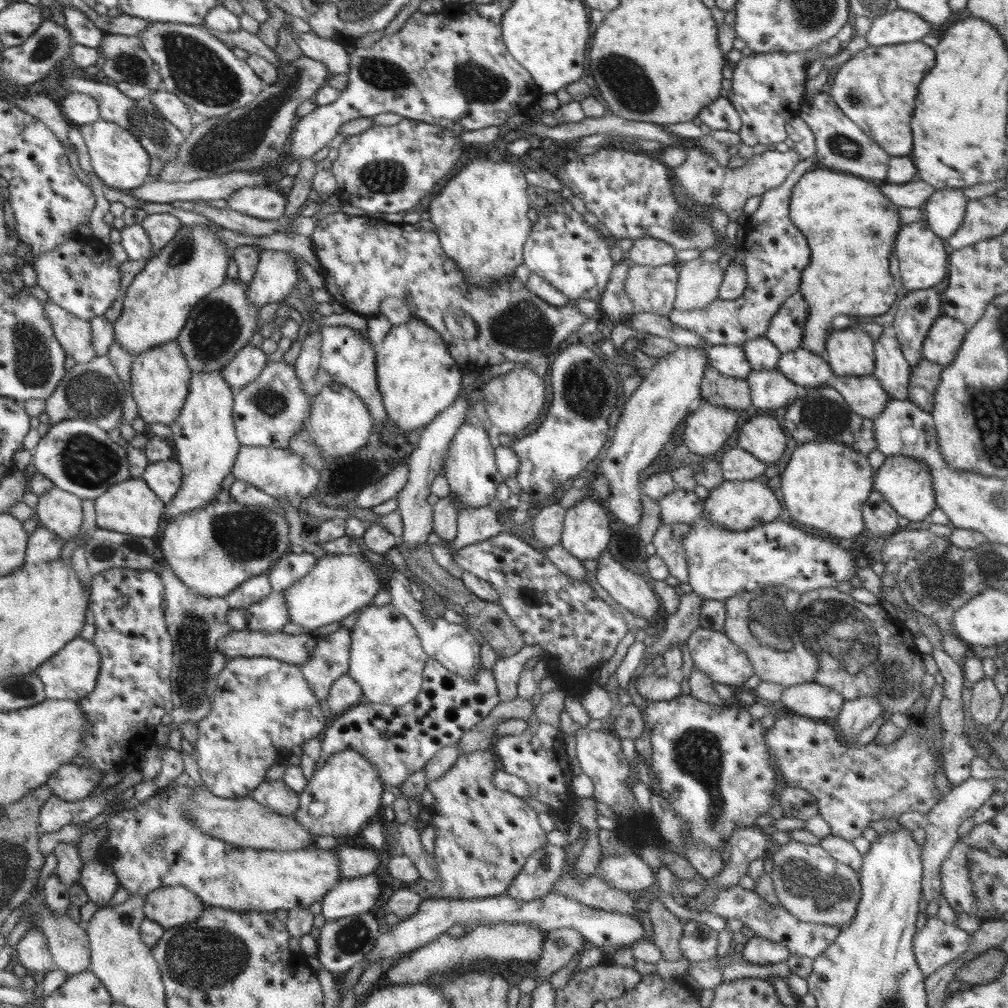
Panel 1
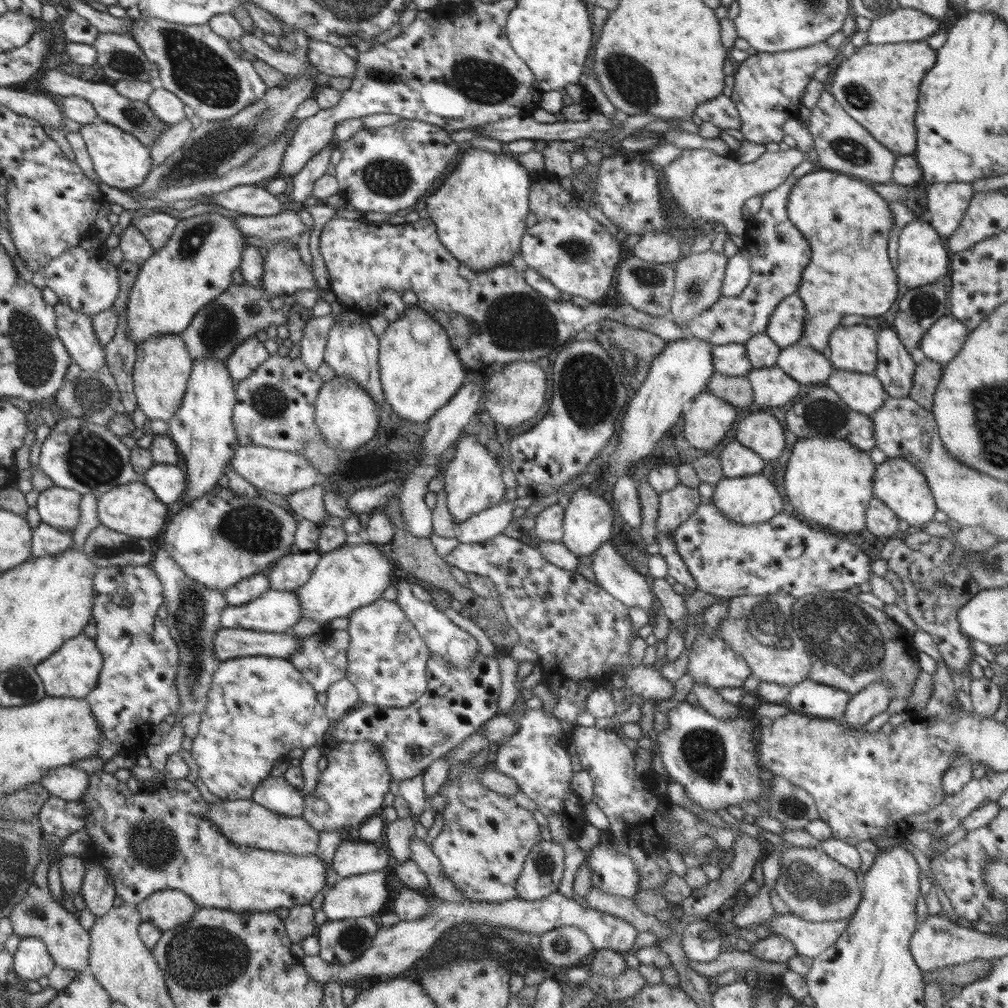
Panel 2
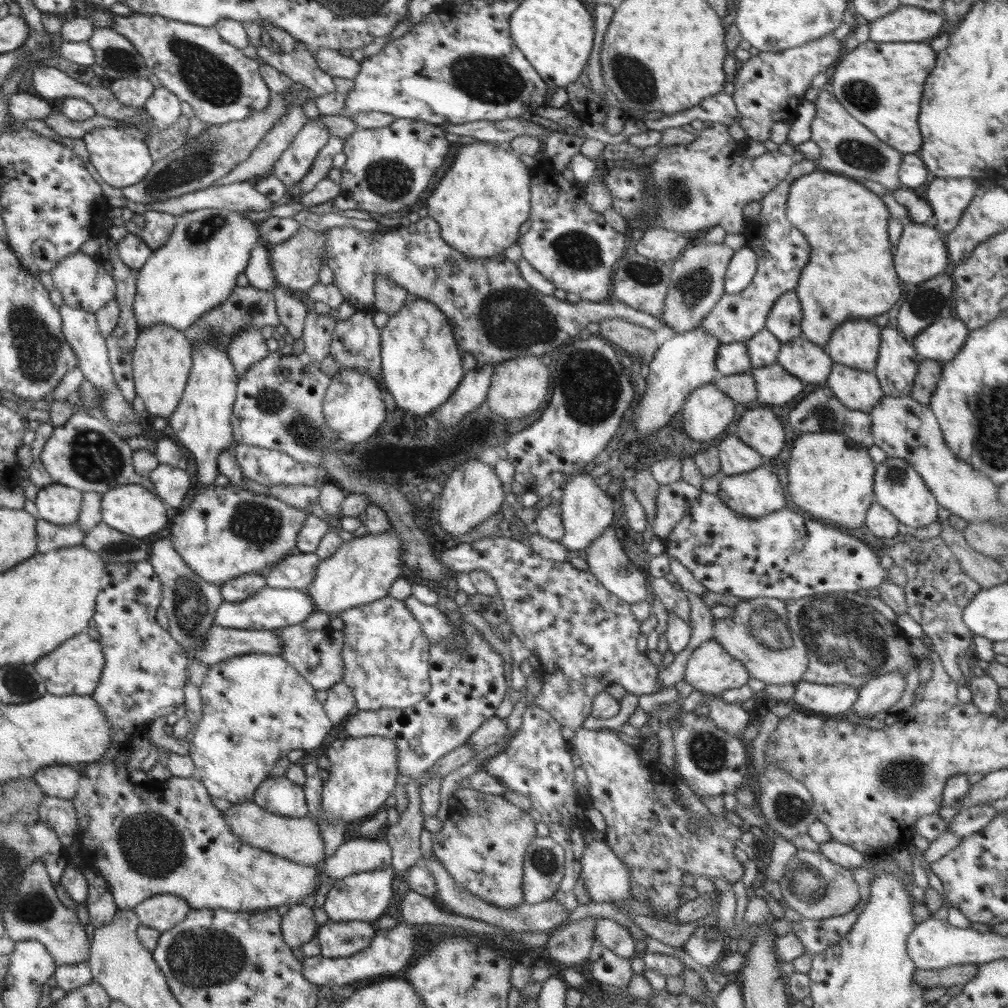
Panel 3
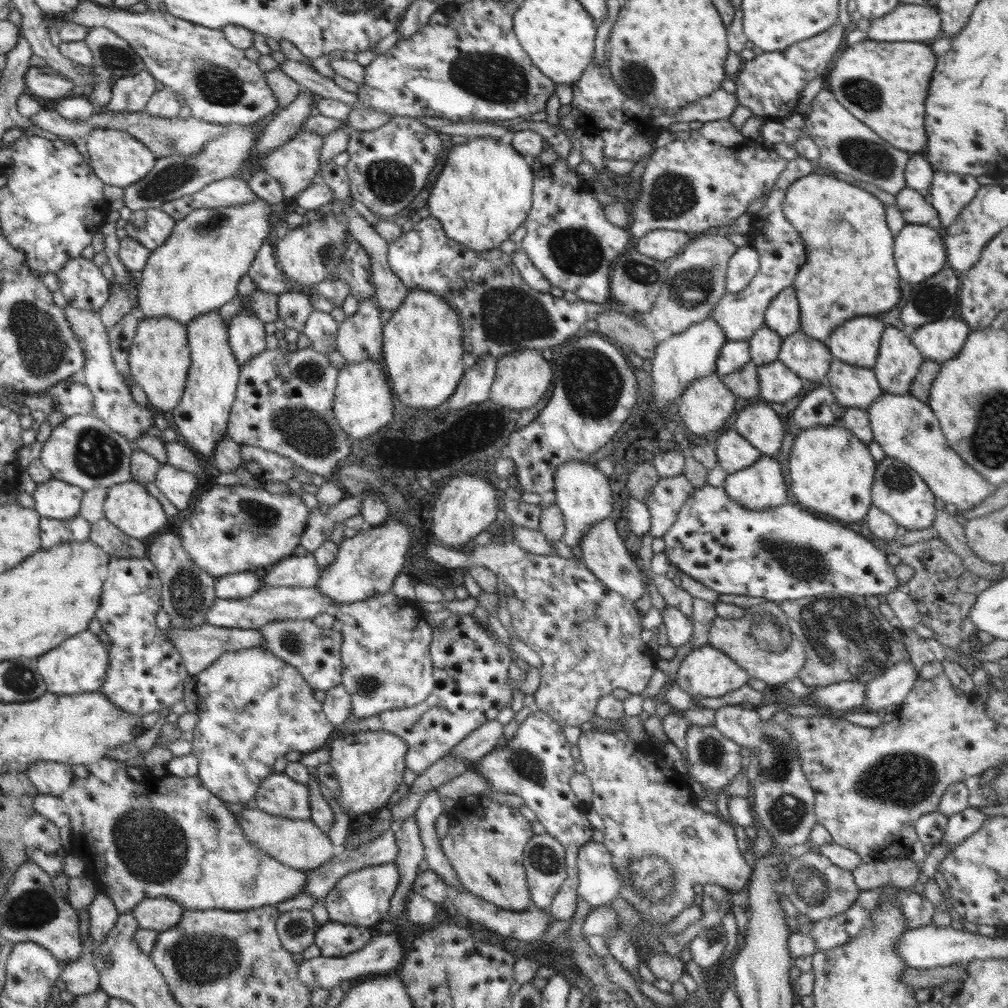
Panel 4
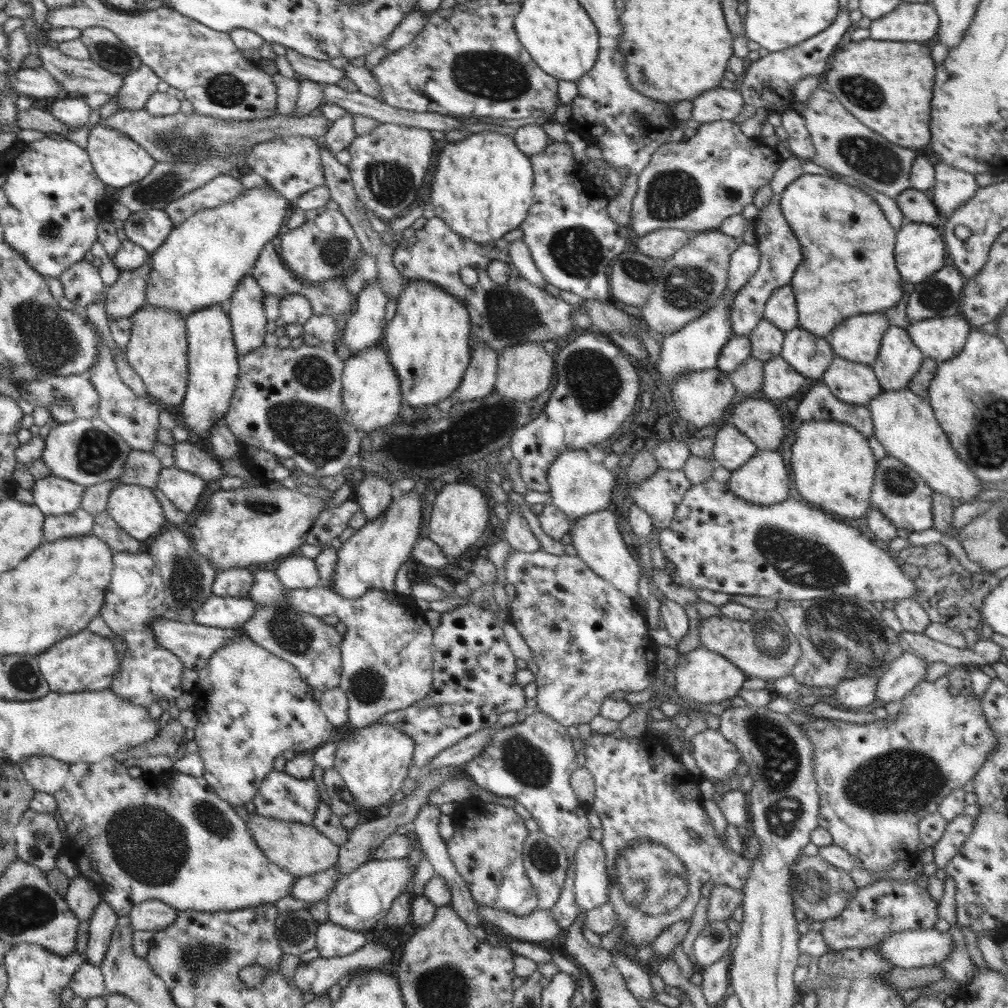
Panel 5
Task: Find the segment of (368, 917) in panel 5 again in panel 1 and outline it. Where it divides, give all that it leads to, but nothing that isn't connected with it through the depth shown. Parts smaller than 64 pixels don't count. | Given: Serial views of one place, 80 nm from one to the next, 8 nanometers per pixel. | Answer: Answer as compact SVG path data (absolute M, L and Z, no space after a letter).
M375 873L360 878L342 878L336 888L331 888L322 897L321 913L326 921L370 913L382 894L380 880Z

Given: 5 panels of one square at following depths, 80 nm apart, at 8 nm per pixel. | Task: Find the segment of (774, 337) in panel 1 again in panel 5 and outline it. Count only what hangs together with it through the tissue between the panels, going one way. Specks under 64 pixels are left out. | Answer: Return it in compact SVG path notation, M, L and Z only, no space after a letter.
M790 285L772 291L764 305L763 317L784 334L799 326L796 297Z

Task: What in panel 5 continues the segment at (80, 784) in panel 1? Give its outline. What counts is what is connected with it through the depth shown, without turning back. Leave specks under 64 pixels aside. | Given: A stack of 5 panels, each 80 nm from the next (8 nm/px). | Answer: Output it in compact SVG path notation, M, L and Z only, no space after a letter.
M31 756L19 762L26 780L36 791L58 792L66 782L69 764L52 757Z

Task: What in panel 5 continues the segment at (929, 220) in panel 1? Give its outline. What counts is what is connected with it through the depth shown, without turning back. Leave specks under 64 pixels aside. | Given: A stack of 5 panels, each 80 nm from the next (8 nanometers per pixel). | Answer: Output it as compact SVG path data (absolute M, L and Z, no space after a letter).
M938 162L934 165L935 181L928 194L936 208L940 208L948 218L954 210L976 194L979 185L974 175L965 170Z

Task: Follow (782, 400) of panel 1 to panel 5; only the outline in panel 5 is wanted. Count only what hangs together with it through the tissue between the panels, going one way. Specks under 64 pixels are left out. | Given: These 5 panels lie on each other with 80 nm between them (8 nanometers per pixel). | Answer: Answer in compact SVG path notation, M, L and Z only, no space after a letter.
M777 356L763 363L763 385L760 390L762 396L768 398L790 398L796 394L806 377L793 369L781 356Z

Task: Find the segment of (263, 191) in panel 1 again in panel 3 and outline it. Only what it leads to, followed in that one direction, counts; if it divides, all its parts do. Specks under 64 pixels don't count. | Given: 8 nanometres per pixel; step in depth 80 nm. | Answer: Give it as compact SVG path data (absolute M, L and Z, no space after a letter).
M231 182L225 185L210 185L199 191L194 191L176 198L169 198L168 200L153 202L152 204L136 204L130 202L128 198L123 197L124 207L129 208L134 213L142 213L146 210L155 210L171 214L172 216L182 216L184 213L200 210L200 209L228 209L244 213L247 210L260 212L261 210L268 210L272 207L272 202L266 195L256 191L254 182Z

